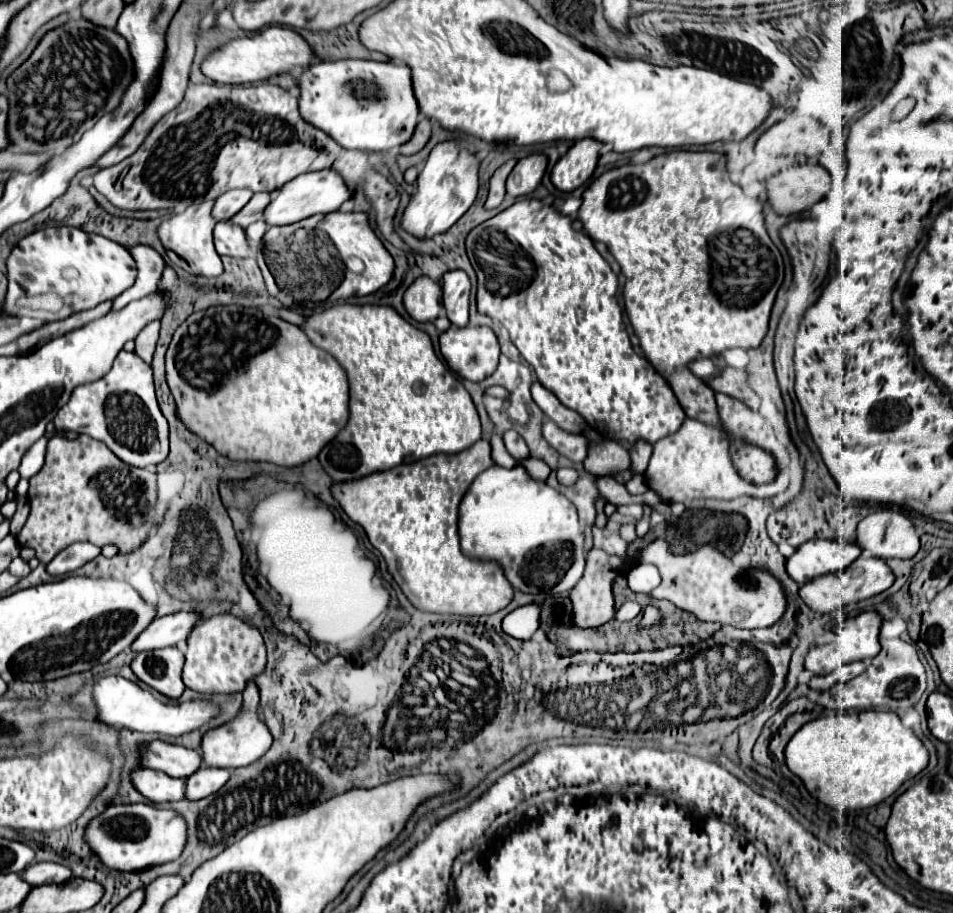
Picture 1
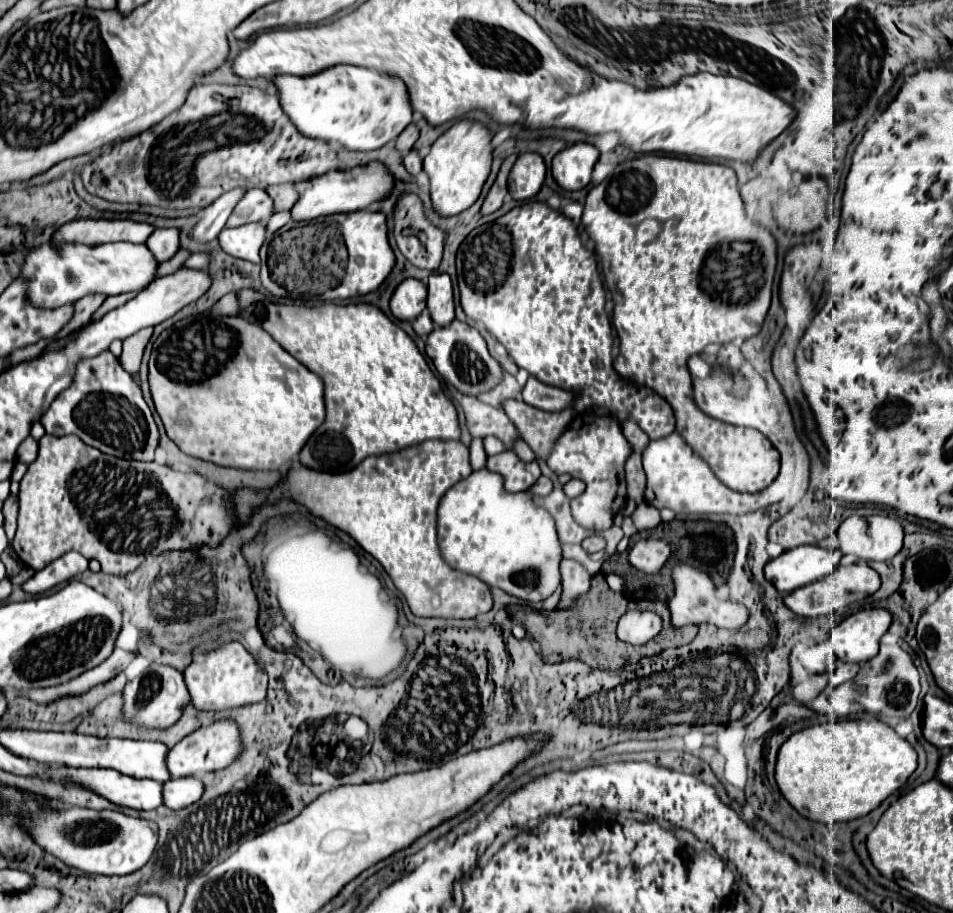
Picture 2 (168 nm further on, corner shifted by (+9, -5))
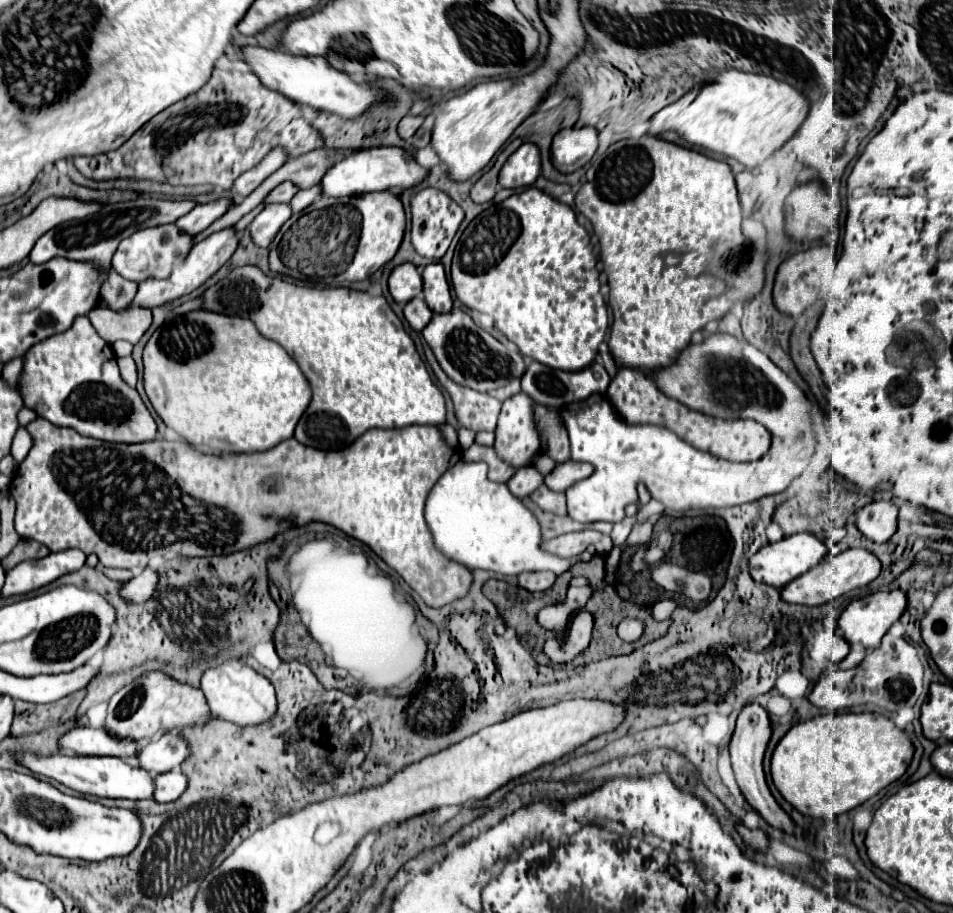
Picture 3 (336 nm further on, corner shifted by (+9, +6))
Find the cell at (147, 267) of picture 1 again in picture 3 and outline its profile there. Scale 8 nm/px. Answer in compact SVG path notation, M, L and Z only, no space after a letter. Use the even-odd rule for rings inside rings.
M216 199L212 203L204 203L204 205L196 205L188 215L180 217L176 221L176 225L190 235L198 235L204 229L208 229L216 219L220 219L230 207L234 205L232 199Z

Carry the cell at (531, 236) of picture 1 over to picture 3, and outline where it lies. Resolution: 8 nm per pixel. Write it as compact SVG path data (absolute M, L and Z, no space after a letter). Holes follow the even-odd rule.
M528 187L520 193L510 195L508 199L504 199L502 203L494 203L490 205L486 211L482 211L478 217L472 219L472 223L464 229L456 251L454 251L454 259L452 259L452 271L450 271L450 279L452 279L452 287L458 295L458 299L480 313L486 313L494 319L494 325L498 331L502 331L510 341L514 341L520 347L520 353L524 357L530 357L534 361L540 361L548 367L556 367L556 369L564 369L564 371L580 371L586 365L590 365L594 361L594 357L598 355L598 347L604 341L604 335L608 331L608 309L604 303L604 297L600 295L600 281L598 281L598 269L596 269L596 259L594 259L594 251L592 251L592 243L590 243L590 235L586 233L586 229L576 221L574 211L556 201L554 197L546 195L544 191L536 189L536 187Z

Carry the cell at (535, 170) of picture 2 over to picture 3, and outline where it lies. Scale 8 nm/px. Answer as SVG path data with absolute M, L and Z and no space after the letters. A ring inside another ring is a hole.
M524 143L500 169L500 187L518 189L532 185L540 175L540 153L534 143Z

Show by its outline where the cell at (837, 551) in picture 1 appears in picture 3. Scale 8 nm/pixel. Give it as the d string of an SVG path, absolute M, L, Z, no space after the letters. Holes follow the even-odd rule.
M798 533L798 535L784 537L782 541L764 545L756 555L750 557L748 569L750 569L750 575L752 575L754 581L772 585L772 587L776 587L776 589L782 589L782 587L788 585L792 579L796 579L798 575L802 575L802 573L806 573L808 569L812 569L812 565L820 563L826 553L828 553L826 545L824 545L820 539L816 539L816 535L812 535L812 533Z

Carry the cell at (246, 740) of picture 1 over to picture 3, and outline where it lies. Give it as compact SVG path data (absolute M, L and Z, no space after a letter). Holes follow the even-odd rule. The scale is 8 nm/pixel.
M164 735L158 741L144 743L140 747L140 753L136 753L136 761L142 769L148 769L152 775L166 773L170 769L176 769L186 757L188 757L188 745L180 739L180 735Z

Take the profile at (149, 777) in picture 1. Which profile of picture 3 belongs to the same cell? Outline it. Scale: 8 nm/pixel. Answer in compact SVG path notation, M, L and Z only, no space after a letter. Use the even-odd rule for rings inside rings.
M24 753L18 757L24 767L28 767L36 775L52 777L66 787L96 797L112 797L112 799L150 799L154 793L152 775L136 765L126 765L118 757L68 757L68 755L52 755L52 757L36 757Z

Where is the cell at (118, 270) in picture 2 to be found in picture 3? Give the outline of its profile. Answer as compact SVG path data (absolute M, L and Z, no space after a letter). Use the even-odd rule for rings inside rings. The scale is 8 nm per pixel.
M160 225L160 227L140 229L132 237L128 237L120 243L118 251L112 257L112 265L114 265L116 273L120 273L122 277L136 281L136 283L142 283L148 277L164 279L172 273L172 267L178 259L184 261L184 257L190 253L192 245L194 245L194 237L180 233L180 229L176 229L176 225Z

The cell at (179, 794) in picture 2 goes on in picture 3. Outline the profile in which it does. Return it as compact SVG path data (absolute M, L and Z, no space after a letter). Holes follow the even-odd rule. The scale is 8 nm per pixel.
M178 769L162 773L162 775L156 775L154 777L154 799L158 803L176 801L184 793L186 785L188 785L188 781L182 775L182 771L178 771Z

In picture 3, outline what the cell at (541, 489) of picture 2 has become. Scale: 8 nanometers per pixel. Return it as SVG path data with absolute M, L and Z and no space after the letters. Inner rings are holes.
M520 467L508 481L506 481L508 489L512 495L516 497L528 497L534 489L538 489L542 485L542 475L532 467Z

